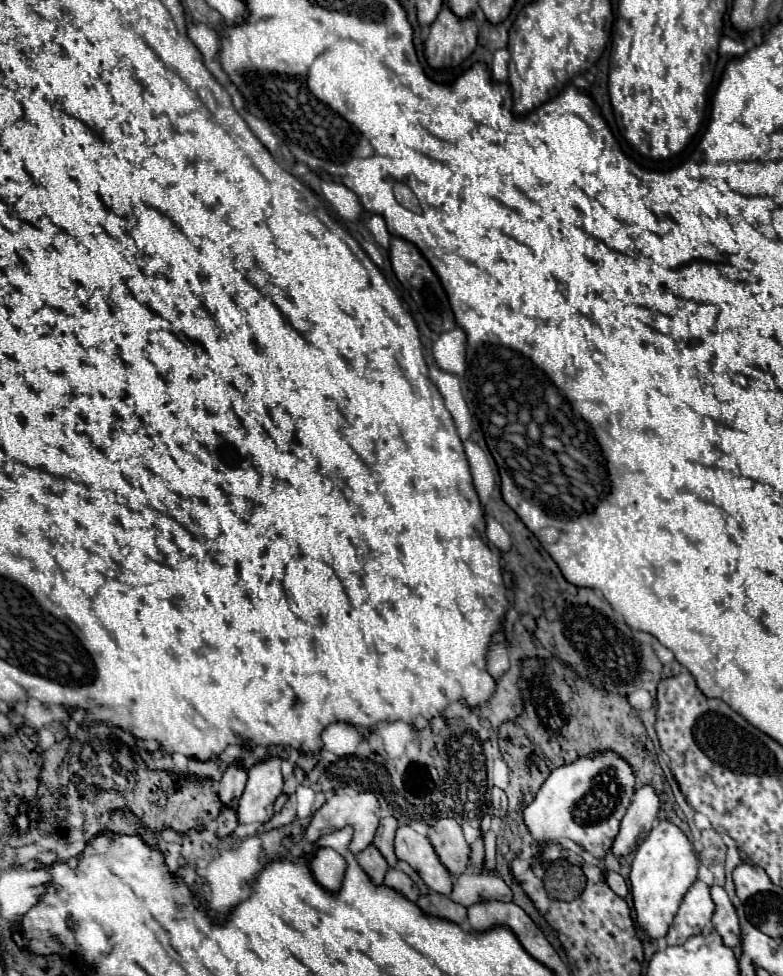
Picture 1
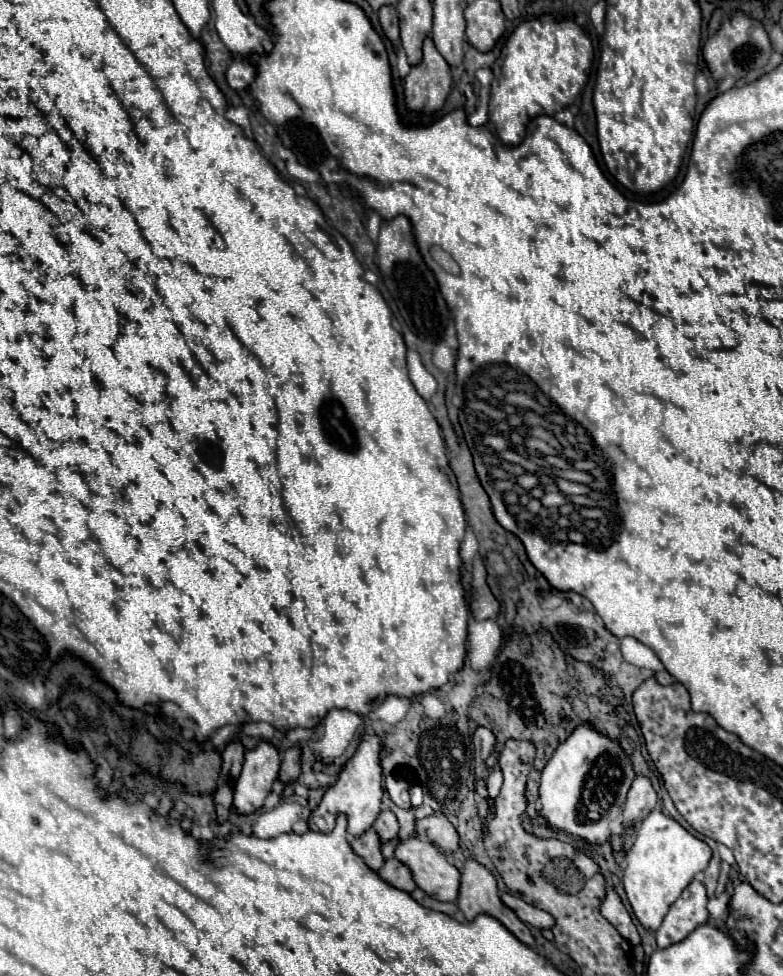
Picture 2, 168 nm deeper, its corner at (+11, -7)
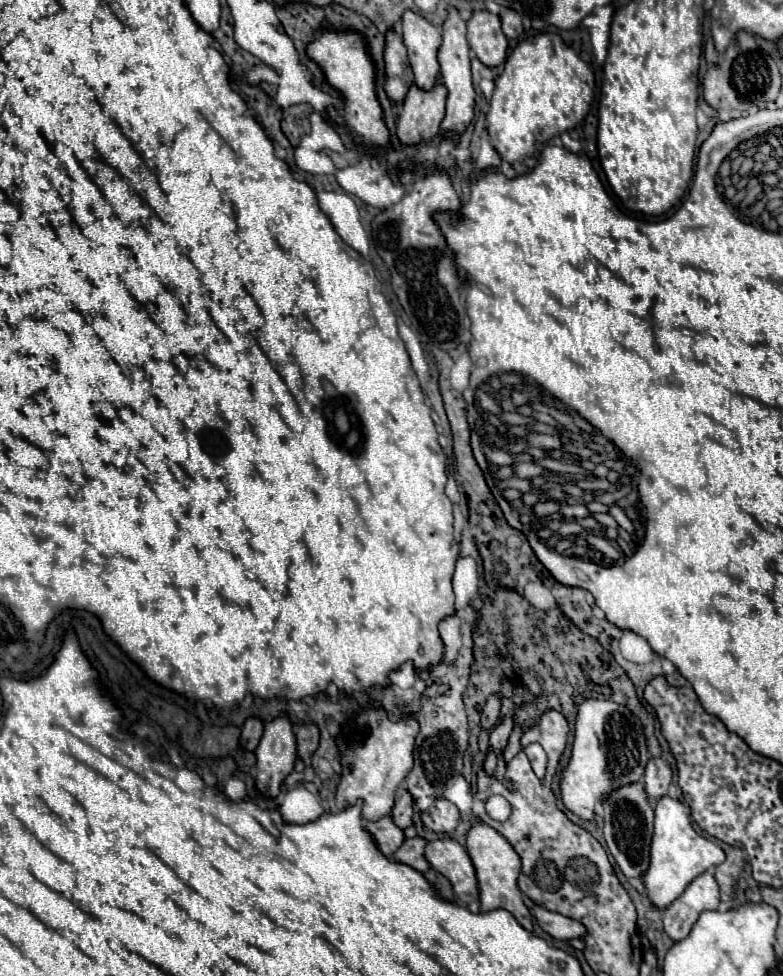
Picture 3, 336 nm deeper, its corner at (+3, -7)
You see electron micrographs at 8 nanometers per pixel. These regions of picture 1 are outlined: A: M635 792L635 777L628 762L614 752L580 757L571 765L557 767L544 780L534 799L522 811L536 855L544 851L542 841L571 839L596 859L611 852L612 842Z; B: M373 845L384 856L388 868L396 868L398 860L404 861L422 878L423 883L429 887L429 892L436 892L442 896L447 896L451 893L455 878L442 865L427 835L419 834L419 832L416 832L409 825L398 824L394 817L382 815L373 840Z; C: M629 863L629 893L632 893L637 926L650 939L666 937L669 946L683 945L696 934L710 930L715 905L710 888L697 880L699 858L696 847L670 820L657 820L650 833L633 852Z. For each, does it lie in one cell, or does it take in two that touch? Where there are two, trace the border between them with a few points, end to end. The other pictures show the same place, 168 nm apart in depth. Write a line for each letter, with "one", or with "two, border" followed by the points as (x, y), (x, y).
A: one
B: two, border (398, 824), (392, 845), (394, 854), (399, 859)
C: two, border (696, 879), (683, 895), (665, 936)

